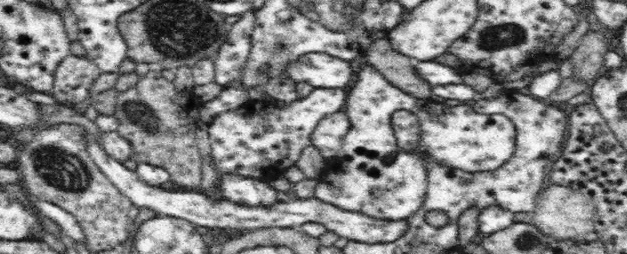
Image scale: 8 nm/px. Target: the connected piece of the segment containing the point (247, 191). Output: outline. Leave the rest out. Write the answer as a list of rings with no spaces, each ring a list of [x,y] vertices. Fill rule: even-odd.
[[[223,175],[218,188],[224,199],[247,207],[272,208],[283,202],[281,191],[253,178]]]

